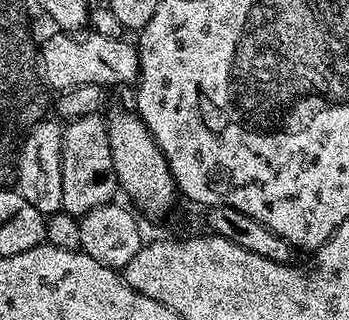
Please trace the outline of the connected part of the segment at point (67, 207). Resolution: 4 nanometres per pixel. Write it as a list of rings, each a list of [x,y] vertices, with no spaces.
[[[99,114],[78,116],[63,128],[62,141],[62,211],[68,215],[79,217],[90,213],[90,209],[98,209],[102,205],[113,202],[118,195],[118,184],[114,173],[114,161],[110,149],[108,123],[100,120]]]

